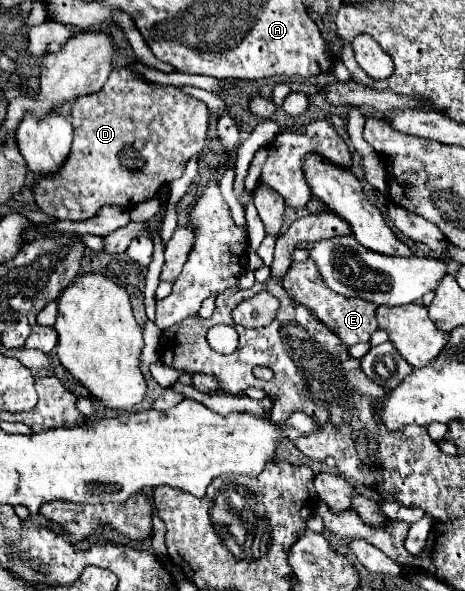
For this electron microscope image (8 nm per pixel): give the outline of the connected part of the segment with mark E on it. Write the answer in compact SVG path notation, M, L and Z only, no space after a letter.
M305 260L301 264L293 262L287 276L285 276L285 286L287 286L289 294L295 296L295 300L299 304L305 304L311 312L315 312L315 316L319 316L319 320L323 320L323 324L327 324L341 338L341 342L345 346L369 342L371 334L377 330L377 320L375 320L377 306L371 302L359 300L359 298L345 298L345 296L339 296L333 290L329 290L323 284L323 280L311 260Z

